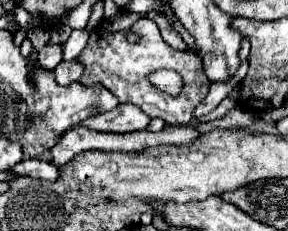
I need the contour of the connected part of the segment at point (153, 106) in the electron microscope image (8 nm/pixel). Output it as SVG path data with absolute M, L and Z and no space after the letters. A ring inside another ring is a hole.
M138 19L132 25L130 33L138 35L136 43L130 43L126 39L126 33L122 33L122 31L108 33L108 35L92 35L90 33L88 45L76 57L76 61L84 65L80 83L82 85L98 85L100 83L110 93L114 93L120 103L134 103L146 115L164 119L166 125L188 125L192 119L192 111L208 95L211 84L202 71L200 55L196 55L192 51L176 51L176 49L168 47L162 41L160 31L152 19ZM154 69L178 71L184 77L184 91L178 97L170 97L170 95L158 91L156 87L152 87L146 77Z

